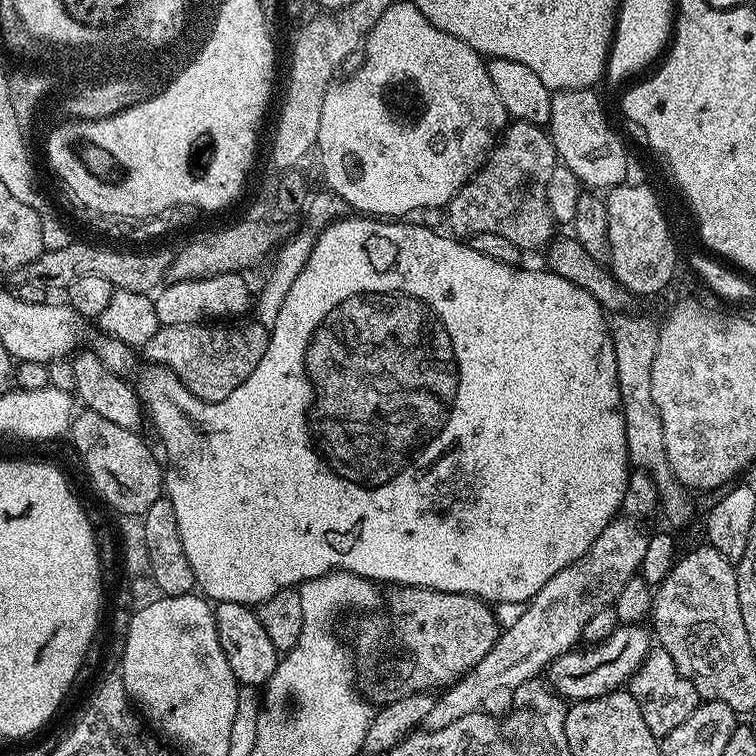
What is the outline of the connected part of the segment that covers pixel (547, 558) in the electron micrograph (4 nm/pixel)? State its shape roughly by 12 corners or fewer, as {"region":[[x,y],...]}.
{"region":[[329,223],[134,387],[199,591],[531,602],[617,519],[581,286]]}

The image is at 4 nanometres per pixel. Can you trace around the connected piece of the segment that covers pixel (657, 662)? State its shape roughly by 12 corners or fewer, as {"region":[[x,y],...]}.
{"region":[[662,646],[627,682],[650,734],[663,738],[702,703]]}

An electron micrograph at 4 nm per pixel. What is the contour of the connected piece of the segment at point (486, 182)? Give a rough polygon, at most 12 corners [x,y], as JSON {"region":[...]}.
{"region":[[509,123],[446,205],[460,238],[554,239],[546,182],[556,147]]}

